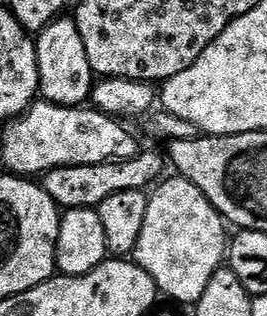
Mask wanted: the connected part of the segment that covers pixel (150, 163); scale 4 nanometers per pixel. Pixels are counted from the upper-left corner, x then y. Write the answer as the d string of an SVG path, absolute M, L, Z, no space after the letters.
M143 150L134 159L122 162L96 164L94 167L76 165L75 167L54 168L44 175L40 186L54 198L59 208L92 207L97 209L105 199L112 197L112 193L140 191L157 184L164 175L162 163L164 167L163 156L161 159L154 151Z

